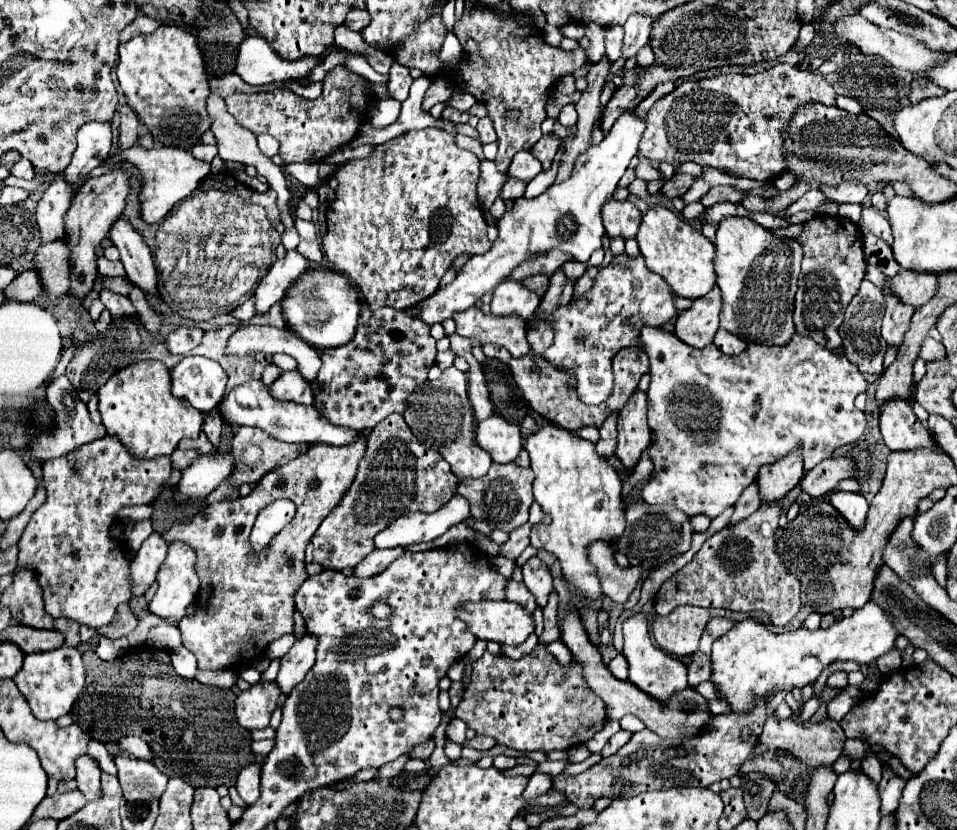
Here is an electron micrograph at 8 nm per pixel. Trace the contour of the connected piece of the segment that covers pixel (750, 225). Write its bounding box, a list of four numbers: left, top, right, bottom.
[714,218,802,346]

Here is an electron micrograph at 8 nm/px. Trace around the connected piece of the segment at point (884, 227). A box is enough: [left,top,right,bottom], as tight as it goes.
[860,208,892,246]

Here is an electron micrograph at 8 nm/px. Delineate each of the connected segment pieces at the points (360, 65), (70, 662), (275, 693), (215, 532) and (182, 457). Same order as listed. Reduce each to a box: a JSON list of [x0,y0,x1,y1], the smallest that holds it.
[[346,54,388,84],[14,646,84,720],[234,682,280,732],[162,436,366,670],[170,450,200,470]]

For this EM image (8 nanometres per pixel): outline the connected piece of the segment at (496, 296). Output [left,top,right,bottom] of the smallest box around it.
[490,280,538,320]

